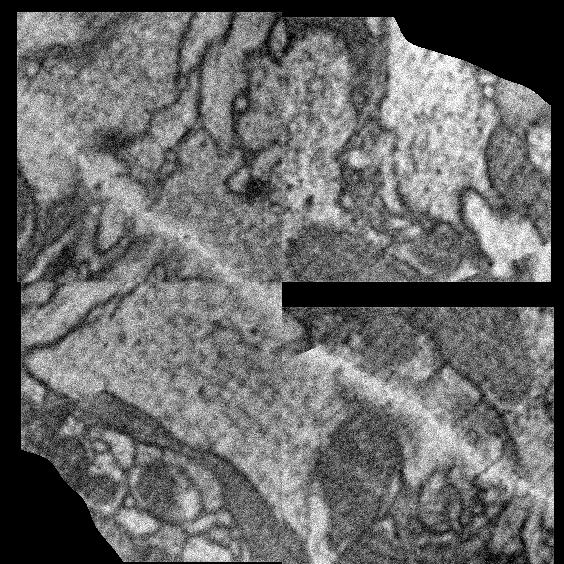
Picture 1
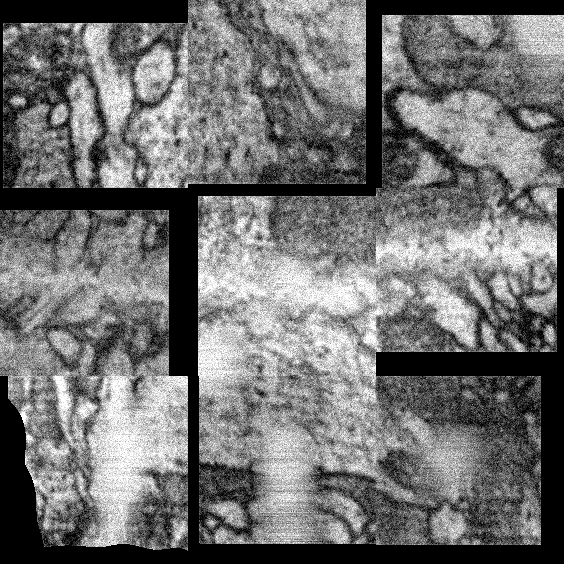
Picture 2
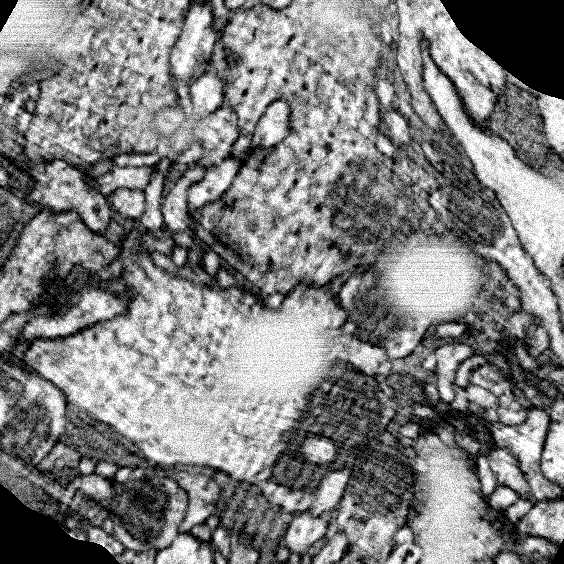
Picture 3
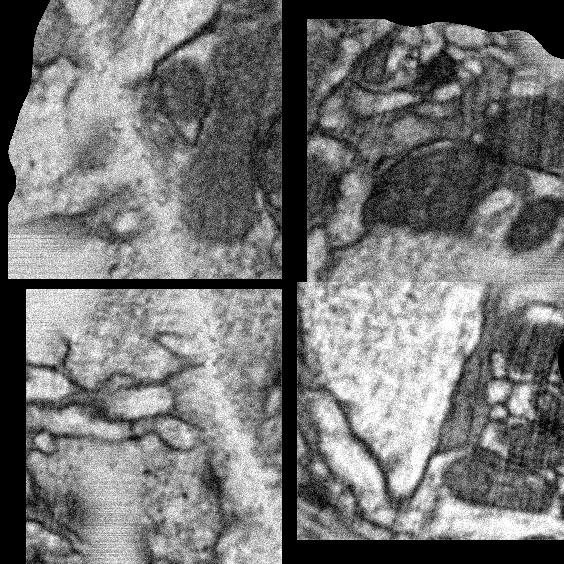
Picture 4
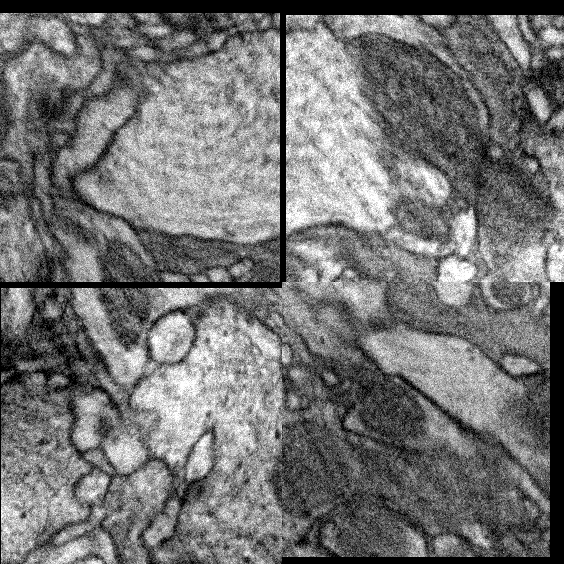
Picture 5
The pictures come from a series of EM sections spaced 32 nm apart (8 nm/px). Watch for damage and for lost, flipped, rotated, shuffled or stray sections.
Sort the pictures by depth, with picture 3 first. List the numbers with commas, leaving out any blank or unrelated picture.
3, 5, 4, 2, 1

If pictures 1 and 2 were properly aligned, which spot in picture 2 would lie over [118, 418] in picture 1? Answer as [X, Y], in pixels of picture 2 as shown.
[211, 485]

